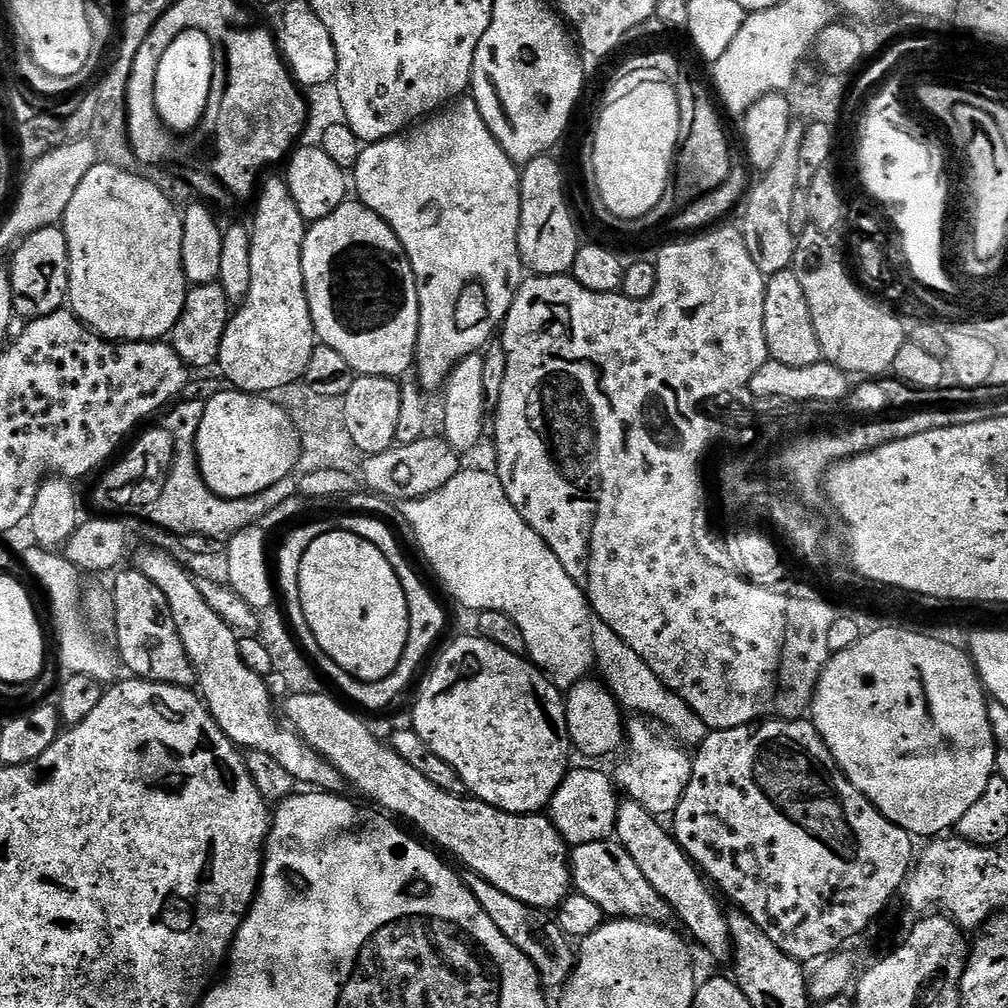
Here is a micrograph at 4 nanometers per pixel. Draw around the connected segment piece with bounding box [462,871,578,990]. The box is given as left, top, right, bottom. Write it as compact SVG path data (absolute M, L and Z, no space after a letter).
M465 871L462 879L470 894L478 898L478 906L482 906L486 914L490 914L494 926L498 926L498 930L502 930L502 934L506 934L506 938L510 938L510 942L514 942L514 946L518 946L518 950L522 950L522 954L530 958L536 973L540 975L543 987L548 990L563 989L576 968L578 952L573 941L569 940L568 935L556 925L555 919L545 909L535 908L526 902L518 902L518 898L510 898L506 890L498 890L498 886L486 882L486 878L478 874Z

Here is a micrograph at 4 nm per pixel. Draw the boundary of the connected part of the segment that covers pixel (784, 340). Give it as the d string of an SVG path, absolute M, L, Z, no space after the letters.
M791 268L767 277L764 325L771 359L782 362L782 366L814 366L821 363L818 334L814 334L814 318L810 318L810 306L798 282L798 274L794 274Z

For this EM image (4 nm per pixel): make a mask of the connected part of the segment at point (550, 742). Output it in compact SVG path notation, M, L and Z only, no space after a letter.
M471 635L458 637L440 657L435 657L436 665L420 688L411 727L442 762L454 766L465 789L475 799L516 816L543 813L570 771L565 697L531 660L494 646L484 636Z

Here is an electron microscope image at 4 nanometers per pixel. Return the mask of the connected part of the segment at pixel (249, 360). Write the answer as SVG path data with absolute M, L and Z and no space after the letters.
M269 175L259 185L258 195L254 200L256 217L250 221L249 292L245 294L239 307L231 313L226 334L222 334L218 350L218 369L220 368L221 372L219 375L225 381L228 379L232 383L229 385L235 391L253 394L275 394L291 383L303 381L306 366L310 366L310 354L314 354L318 343L316 327L310 314L310 302L304 289L302 270L306 221L302 214L298 214L298 206L294 206L294 198L288 189L287 179L283 175L271 176Z

